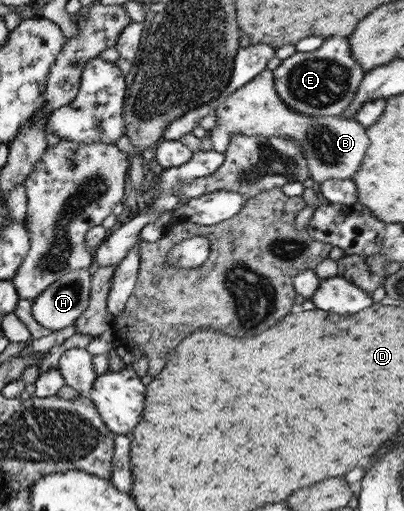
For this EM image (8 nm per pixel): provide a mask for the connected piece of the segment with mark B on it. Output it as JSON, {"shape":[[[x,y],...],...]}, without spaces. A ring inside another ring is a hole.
{"shape":[[[266,68],[252,81],[221,99],[215,107],[216,124],[207,132],[212,149],[224,153],[232,135],[260,135],[260,137],[290,137],[302,147],[308,163],[310,178],[316,183],[330,179],[350,179],[360,169],[370,141],[366,129],[347,117],[306,117],[293,111],[274,88],[273,71]]]}

